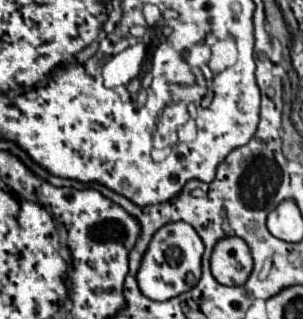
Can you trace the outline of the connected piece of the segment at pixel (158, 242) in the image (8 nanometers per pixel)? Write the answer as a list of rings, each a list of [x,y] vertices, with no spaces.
[[[175,221],[163,225],[153,235],[137,271],[137,285],[141,293],[153,301],[167,301],[189,291],[201,277],[201,255],[203,241],[189,223]]]

